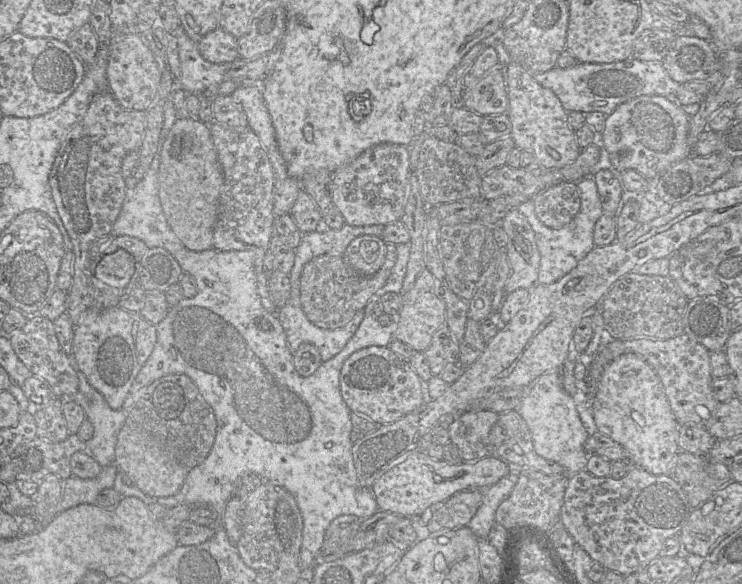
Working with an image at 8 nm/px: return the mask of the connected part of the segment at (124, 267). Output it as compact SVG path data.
M123 249L102 257L96 265L94 276L107 286L114 288L113 293L124 297L122 288L126 287L135 272L135 262L131 254Z

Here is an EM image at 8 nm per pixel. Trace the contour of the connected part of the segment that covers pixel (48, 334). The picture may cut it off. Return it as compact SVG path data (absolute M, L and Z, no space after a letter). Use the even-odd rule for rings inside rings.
M41 316L27 318L25 325L9 335L11 346L19 360L29 369L32 376L44 379L57 398L67 399L79 391L79 379L56 337L54 324Z

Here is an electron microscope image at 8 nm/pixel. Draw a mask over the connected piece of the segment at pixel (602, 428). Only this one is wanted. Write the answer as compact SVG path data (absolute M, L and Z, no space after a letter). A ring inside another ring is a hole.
M636 353L622 354L605 368L591 399L591 411L598 432L619 443L632 466L653 475L672 475L681 452L679 423L671 409L661 379Z

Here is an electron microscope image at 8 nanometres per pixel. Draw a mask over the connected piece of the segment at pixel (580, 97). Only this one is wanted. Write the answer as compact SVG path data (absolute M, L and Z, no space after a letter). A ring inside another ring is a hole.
M633 57L612 63L577 62L569 68L554 68L534 73L533 78L542 86L552 90L567 112L594 111L610 115L620 104L643 95L659 95L676 102L679 83L674 81L662 62L643 62Z

